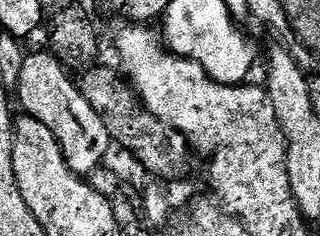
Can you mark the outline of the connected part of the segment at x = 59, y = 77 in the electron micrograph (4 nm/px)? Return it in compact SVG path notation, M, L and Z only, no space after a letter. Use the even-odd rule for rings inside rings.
M50 51L28 53L22 64L20 80L17 83L21 110L28 116L43 122L58 140L63 154L69 154L73 140L81 130L95 128L97 115L87 102L82 89L69 80L69 73L60 60Z

